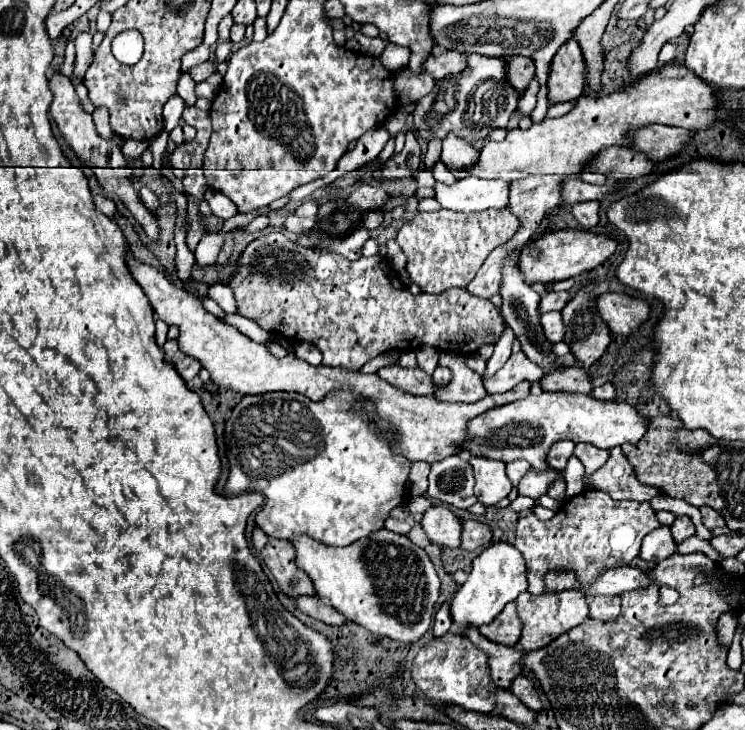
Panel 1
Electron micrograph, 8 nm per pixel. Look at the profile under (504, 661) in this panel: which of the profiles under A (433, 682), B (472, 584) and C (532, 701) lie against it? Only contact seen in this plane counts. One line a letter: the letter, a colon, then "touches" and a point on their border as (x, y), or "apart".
A: touches (484, 653)
B: touches (470, 625)
C: touches (513, 679)

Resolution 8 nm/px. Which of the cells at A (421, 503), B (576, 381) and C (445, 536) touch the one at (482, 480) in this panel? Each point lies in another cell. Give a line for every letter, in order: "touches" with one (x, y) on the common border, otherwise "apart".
A: apart
B: apart
C: apart

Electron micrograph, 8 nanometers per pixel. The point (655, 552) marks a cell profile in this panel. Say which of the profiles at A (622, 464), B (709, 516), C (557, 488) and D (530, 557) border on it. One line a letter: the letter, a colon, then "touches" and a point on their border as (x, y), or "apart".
A: apart
B: apart
C: apart
D: touches (645, 537)

